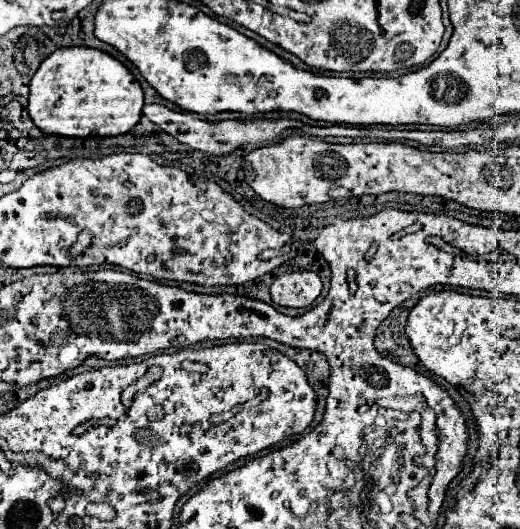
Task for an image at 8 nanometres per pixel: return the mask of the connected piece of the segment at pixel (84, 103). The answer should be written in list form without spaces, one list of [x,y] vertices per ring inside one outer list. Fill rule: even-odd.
[[[73,46],[45,58],[29,84],[29,116],[43,134],[89,138],[127,134],[141,118],[143,90],[133,74],[105,52]]]

